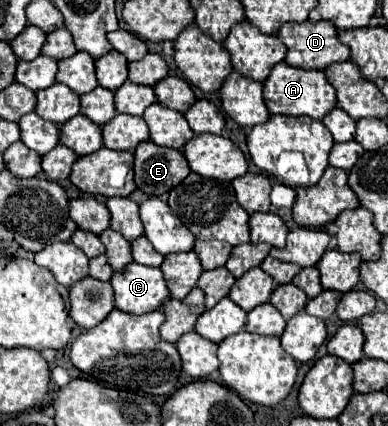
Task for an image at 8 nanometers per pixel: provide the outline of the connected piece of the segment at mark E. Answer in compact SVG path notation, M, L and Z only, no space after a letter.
M142 142L134 150L134 158L134 182L148 196L170 192L190 174L184 154L174 148Z

